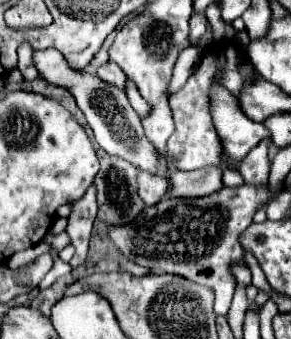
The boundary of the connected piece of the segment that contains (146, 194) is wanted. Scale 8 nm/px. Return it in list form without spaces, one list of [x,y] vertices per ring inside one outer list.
[[[139,170],[139,178],[137,178],[137,190],[139,190],[139,198],[145,204],[155,204],[159,202],[165,192],[167,192],[167,180],[159,178],[157,174],[147,174],[147,170]]]

